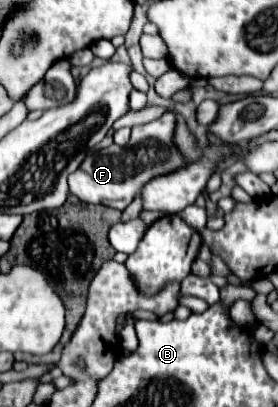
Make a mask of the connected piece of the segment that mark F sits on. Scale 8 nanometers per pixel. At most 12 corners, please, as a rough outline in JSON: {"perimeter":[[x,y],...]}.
{"perimeter":[[174,113],[134,125],[128,147],[90,153],[68,177],[82,203],[126,209],[182,167]]}

